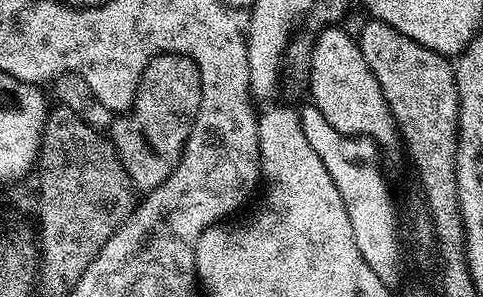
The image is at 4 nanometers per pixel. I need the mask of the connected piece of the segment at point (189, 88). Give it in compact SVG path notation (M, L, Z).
M158 55L146 64L144 73L134 91L134 102L129 104L125 113L113 120L108 135L114 144L116 153L128 173L130 183L135 192L149 193L166 183L168 177L176 169L180 157L186 148L188 137L194 128L194 119L198 116L202 100L202 82L197 65L188 55Z

